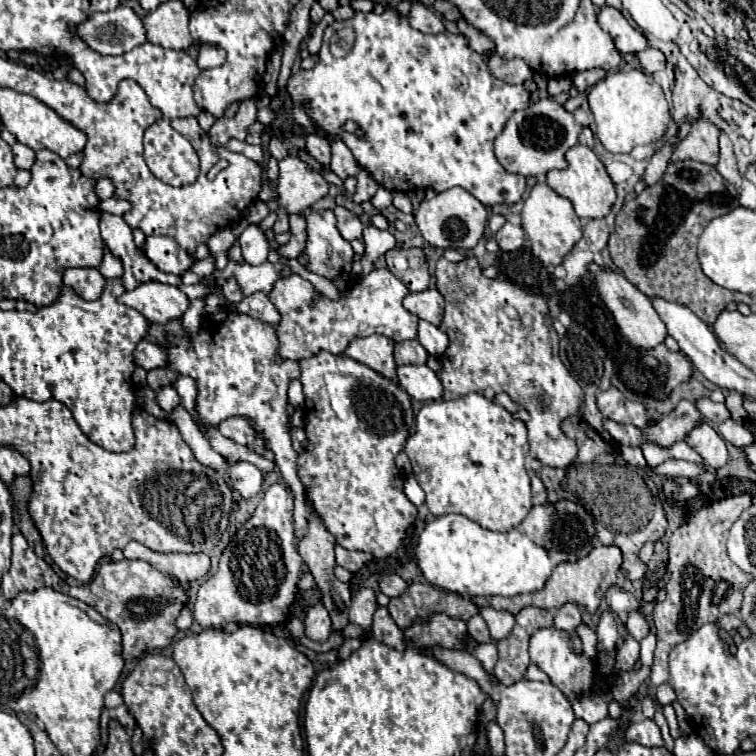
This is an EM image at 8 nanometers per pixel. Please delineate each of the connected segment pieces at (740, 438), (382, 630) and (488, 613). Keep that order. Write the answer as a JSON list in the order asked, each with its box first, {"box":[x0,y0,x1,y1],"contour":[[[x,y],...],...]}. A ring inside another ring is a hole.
[{"box":[716,418,754,450],"contour":[[[732,418],[726,420],[724,424],[720,424],[716,430],[718,430],[718,434],[720,434],[726,442],[730,442],[732,446],[736,446],[736,448],[740,448],[740,450],[744,450],[746,446],[754,444],[754,436],[750,434],[750,430],[744,428],[742,424],[734,422]]]},{"box":[372,608,404,648],"contour":[[[378,608],[374,614],[374,624],[372,624],[372,632],[374,640],[380,640],[392,648],[404,648],[404,638],[402,638],[402,630],[394,624],[392,616],[388,614],[386,608]]]},{"box":[480,606,514,640],"contour":[[[486,606],[486,608],[482,608],[480,614],[486,620],[490,636],[494,640],[504,640],[512,632],[514,616],[510,612],[506,612],[506,610],[494,610],[492,606]]]}]

